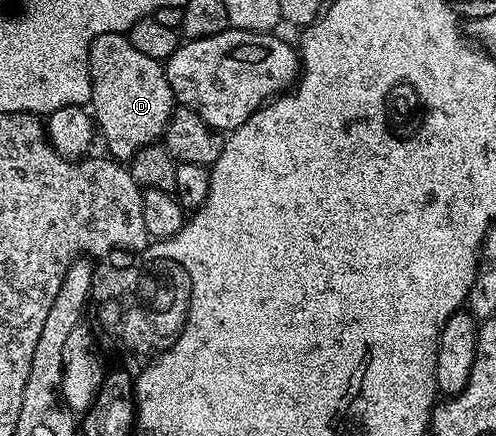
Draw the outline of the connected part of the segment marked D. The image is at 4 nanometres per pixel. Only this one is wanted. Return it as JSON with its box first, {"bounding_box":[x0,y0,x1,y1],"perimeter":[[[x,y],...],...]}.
{"bounding_box":[89,33,176,163],"perimeter":[[[125,33],[100,35],[90,45],[90,78],[92,95],[89,108],[96,122],[97,132],[106,140],[105,152],[119,163],[128,163],[141,149],[155,144],[165,134],[166,124],[176,108],[174,92],[166,78],[163,62],[148,59],[141,51],[132,47],[129,36]]]}

